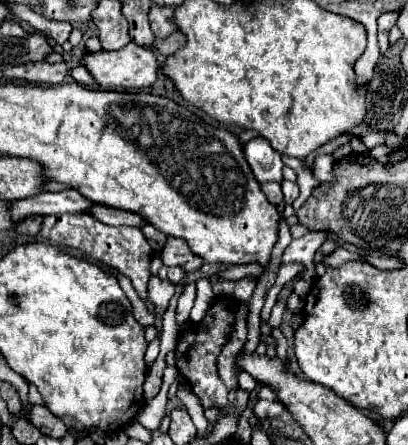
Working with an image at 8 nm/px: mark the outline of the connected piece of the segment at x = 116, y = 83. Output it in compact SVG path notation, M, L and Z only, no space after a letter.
M130 42L128 46L108 52L88 52L80 58L82 66L92 74L92 78L106 90L138 90L138 88L148 88L156 82L158 78L158 60L156 54L144 46L138 46Z

